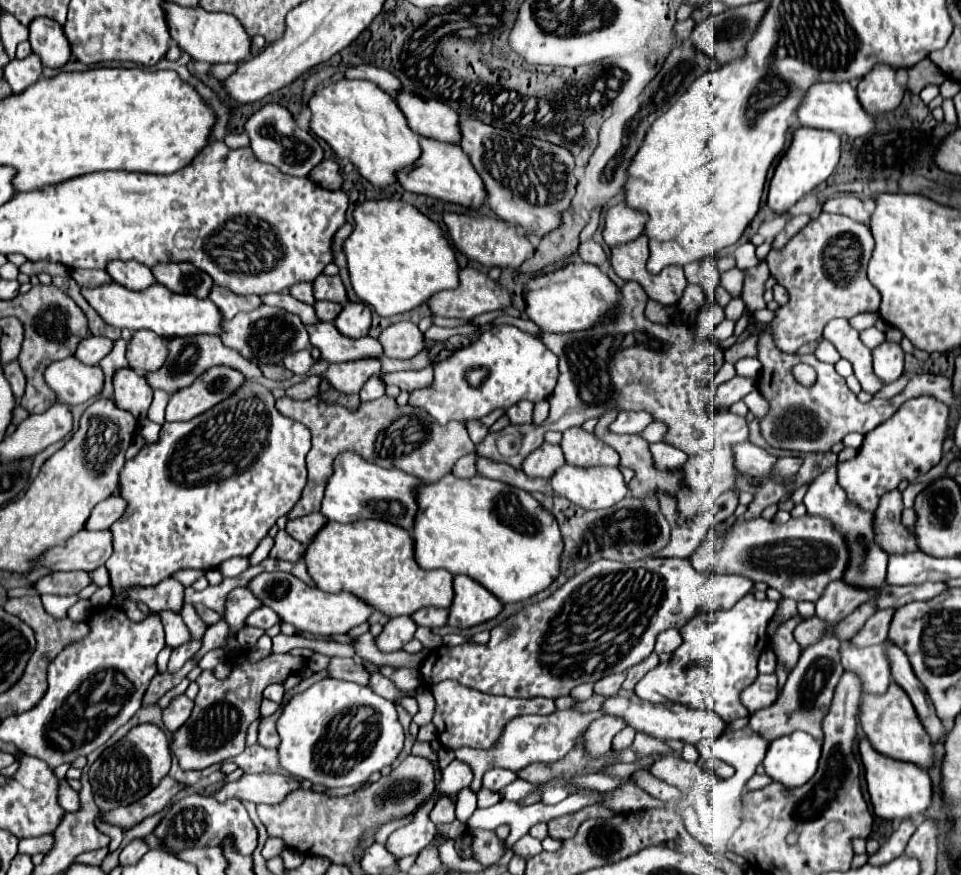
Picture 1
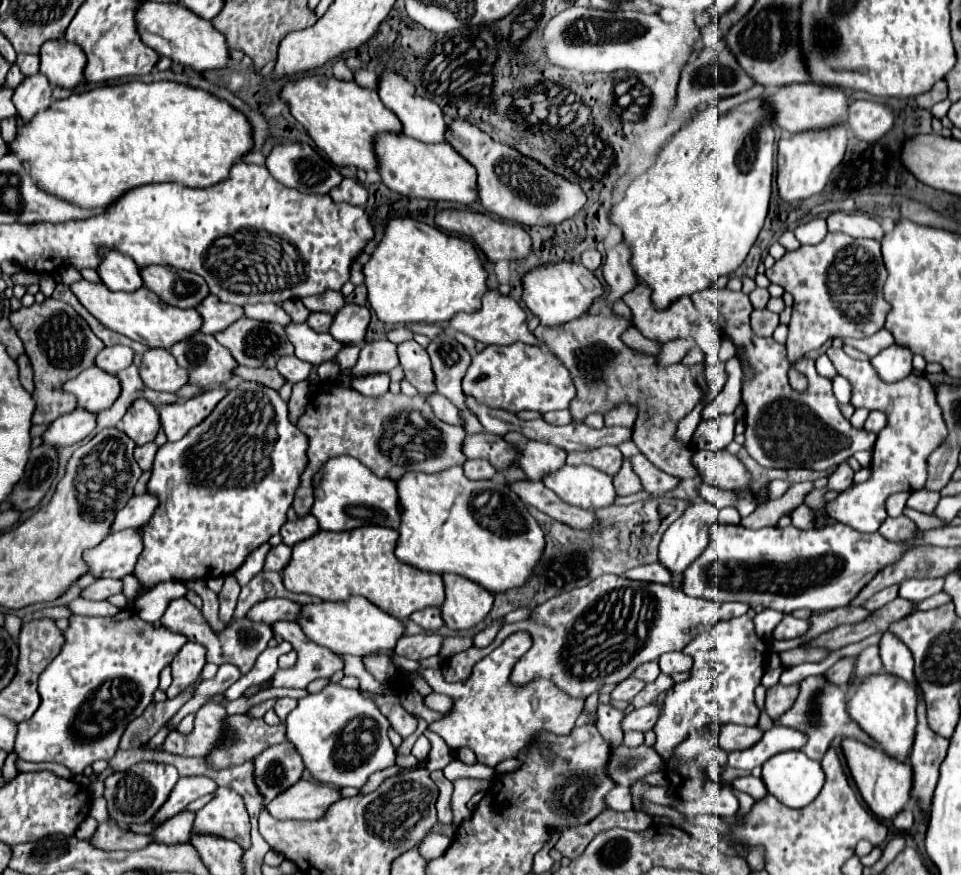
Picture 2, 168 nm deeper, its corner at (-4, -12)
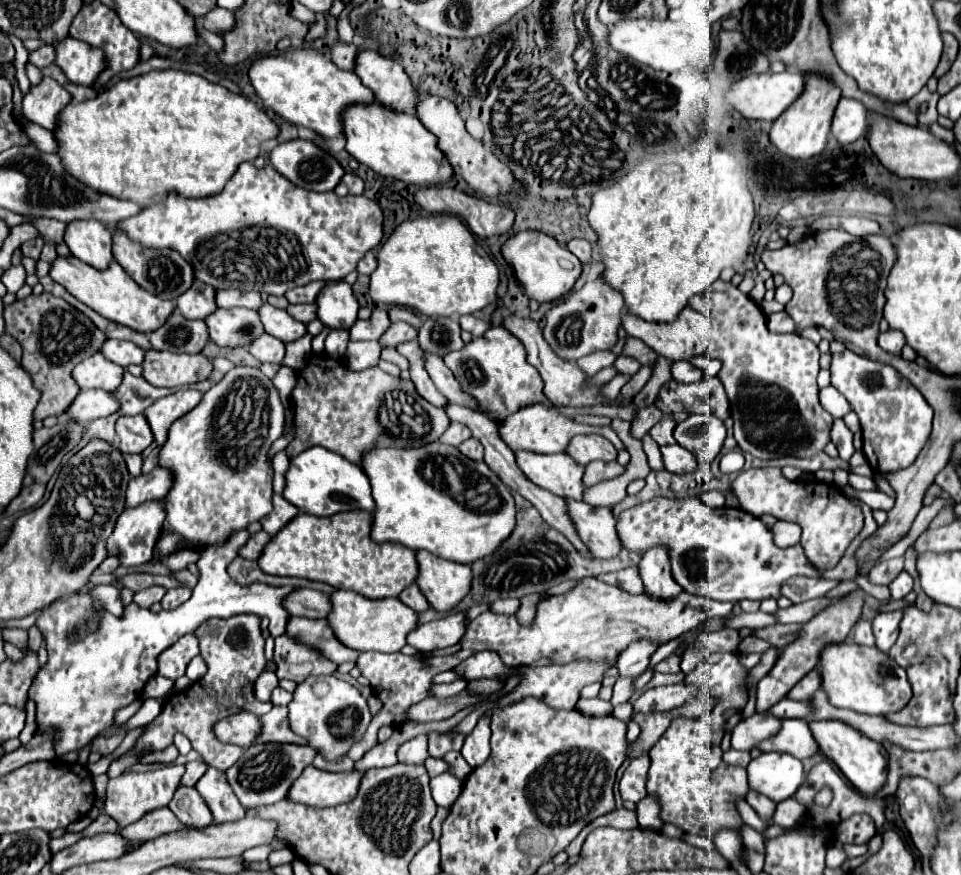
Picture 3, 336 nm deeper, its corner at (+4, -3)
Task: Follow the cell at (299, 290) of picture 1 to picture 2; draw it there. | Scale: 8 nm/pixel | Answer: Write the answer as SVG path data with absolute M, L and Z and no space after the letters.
M288 300L288 302L282 304L282 308L284 308L286 314L292 318L292 322L306 322L306 318L308 318L308 314L310 314L310 312L304 308L302 300Z

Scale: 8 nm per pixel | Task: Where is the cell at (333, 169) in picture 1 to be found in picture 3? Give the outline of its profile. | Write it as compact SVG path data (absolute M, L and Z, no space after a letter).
M346 173L340 179L340 183L336 185L336 189L334 189L334 193L338 197L344 197L344 195L360 195L362 191L364 191L364 181L358 175L354 175L354 173Z

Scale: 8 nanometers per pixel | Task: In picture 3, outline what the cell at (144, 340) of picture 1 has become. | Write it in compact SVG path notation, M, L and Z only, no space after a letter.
M148 349L142 361L142 377L154 387L178 387L208 379L212 371L210 359L198 355L176 355L168 351Z

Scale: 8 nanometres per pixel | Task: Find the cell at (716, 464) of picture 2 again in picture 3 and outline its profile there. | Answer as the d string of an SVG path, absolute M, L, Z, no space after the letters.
M674 443L674 445L660 447L660 451L662 451L666 471L670 471L670 473L694 473L694 471L698 471L698 461L696 461L696 457L692 457L692 453L688 453L688 449Z

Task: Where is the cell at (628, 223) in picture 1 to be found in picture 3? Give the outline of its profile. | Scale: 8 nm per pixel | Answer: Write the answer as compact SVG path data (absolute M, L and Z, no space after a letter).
M598 275L596 279L588 281L580 291L570 293L546 313L544 339L560 357L568 361L576 361L592 351L610 349L616 341L622 309L624 297L620 297L620 293L616 293L614 289L608 289L608 285L604 285L604 281L600 281Z

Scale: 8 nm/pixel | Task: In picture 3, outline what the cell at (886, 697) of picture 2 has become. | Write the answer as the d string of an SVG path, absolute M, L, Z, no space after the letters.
M838 643L828 645L820 657L820 673L822 673L822 687L828 693L828 699L834 707L852 709L864 715L888 715L906 707L912 697L912 687L908 683L906 671L892 661L886 653L878 651L876 647L862 647L856 643Z

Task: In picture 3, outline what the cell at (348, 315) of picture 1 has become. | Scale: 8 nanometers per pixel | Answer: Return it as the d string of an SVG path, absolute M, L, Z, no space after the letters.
M332 281L318 295L318 319L330 329L350 329L358 321L358 299L346 281Z

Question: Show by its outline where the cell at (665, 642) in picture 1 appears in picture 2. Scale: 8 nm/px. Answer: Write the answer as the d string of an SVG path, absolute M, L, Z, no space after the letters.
M668 652L660 656L660 670L668 676L672 676L674 672L688 672L692 668L692 658L686 656L684 652Z

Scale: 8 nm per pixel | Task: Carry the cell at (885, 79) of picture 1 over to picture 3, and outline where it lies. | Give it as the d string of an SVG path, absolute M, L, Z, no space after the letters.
M842 97L834 113L832 135L840 143L854 143L866 131L868 131L868 109L856 99Z

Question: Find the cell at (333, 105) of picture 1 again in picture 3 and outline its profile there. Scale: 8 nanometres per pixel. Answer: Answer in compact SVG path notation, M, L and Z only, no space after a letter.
M314 49L286 51L278 55L266 55L252 63L250 81L262 99L264 107L272 109L286 121L312 129L324 139L342 137L342 113L350 105L374 103L374 95L354 71L338 69L330 59Z

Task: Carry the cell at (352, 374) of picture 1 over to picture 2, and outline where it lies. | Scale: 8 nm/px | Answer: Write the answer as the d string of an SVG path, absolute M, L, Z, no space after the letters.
M390 340L368 342L360 350L360 358L352 368L352 376L356 374L374 374L374 372L390 372L398 366L398 352L396 344Z

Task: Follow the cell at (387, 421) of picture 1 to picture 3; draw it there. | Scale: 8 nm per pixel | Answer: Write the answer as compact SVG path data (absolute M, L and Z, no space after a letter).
M324 353L310 357L308 365L298 373L292 401L296 437L286 447L288 457L320 445L352 463L360 463L364 453L372 449L418 449L420 445L430 445L450 425L446 411L420 397L412 381L392 377L380 367L354 373Z

